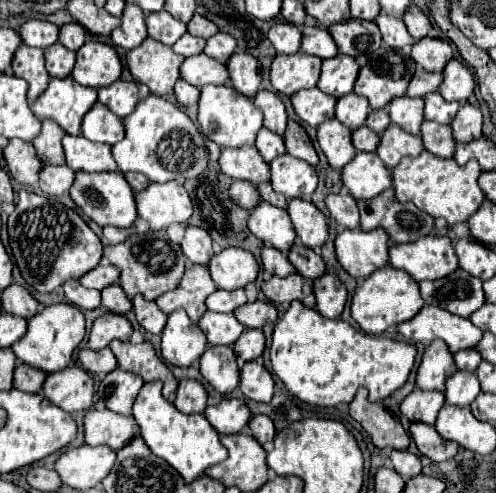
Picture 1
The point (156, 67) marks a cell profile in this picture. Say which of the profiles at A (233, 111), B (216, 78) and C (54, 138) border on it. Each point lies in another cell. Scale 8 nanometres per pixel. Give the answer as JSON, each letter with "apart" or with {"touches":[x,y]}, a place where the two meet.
{"A":"apart","B":{"touches":[179,67]},"C":"apart"}

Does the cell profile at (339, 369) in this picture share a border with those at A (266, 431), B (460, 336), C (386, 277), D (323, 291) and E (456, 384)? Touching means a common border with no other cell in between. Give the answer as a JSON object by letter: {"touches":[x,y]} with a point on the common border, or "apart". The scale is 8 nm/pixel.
{"A":"apart","B":{"touches":[411,341]},"C":{"touches":[373,334]},"D":{"touches":[325,316]},"E":"apart"}

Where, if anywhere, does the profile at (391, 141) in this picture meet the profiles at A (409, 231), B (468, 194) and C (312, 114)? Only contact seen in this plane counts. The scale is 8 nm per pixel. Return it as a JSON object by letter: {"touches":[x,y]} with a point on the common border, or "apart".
{"A":"apart","B":{"touches":[407,155]},"C":"apart"}

